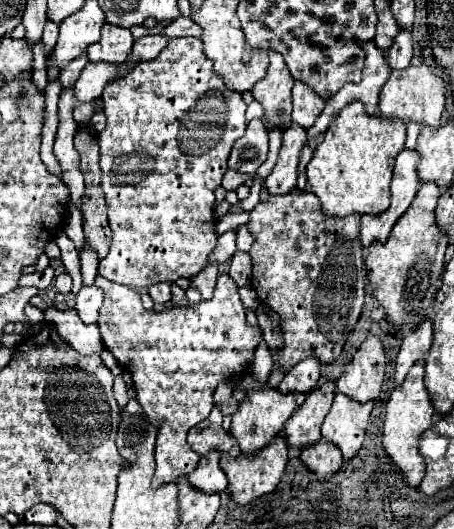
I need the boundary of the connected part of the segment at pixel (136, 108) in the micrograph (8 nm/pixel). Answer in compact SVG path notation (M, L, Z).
M179 37L179 39L171 39L167 43L167 47L159 53L157 59L153 61L143 61L139 63L135 69L131 69L125 77L111 81L105 89L103 89L103 113L107 117L107 127L97 135L99 139L99 149L101 149L101 187L105 193L105 201L107 201L107 209L109 209L109 227L113 231L113 241L111 241L111 249L109 253L99 261L99 269L97 273L101 277L107 277L115 283L121 285L129 285L129 287L149 287L153 283L161 283L161 281L177 281L179 277L193 277L197 275L203 267L207 267L209 263L209 255L217 245L217 231L215 231L215 215L213 215L213 205L215 205L215 189L221 185L221 177L227 171L227 159L231 153L233 143L245 135L245 109L247 105L243 103L241 95L237 91L227 89L227 85L223 83L223 79L219 75L215 75L211 61L203 55L203 43L197 37Z

